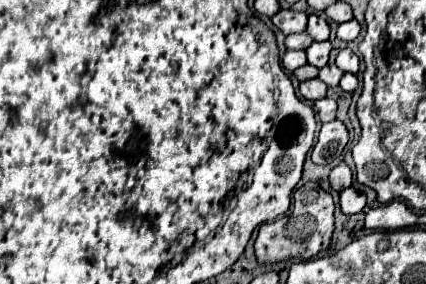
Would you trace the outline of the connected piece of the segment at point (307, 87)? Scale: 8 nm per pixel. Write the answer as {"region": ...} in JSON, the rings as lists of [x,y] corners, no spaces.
{"region":[[[313,79],[313,81],[303,81],[299,85],[299,93],[307,99],[307,101],[317,101],[317,99],[323,99],[325,93],[327,93],[327,85],[319,79]]]}

